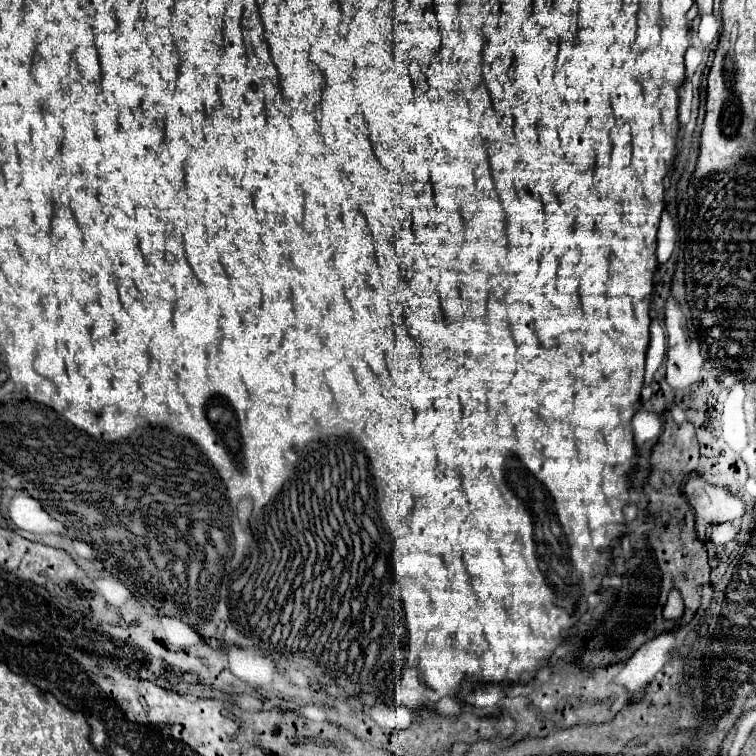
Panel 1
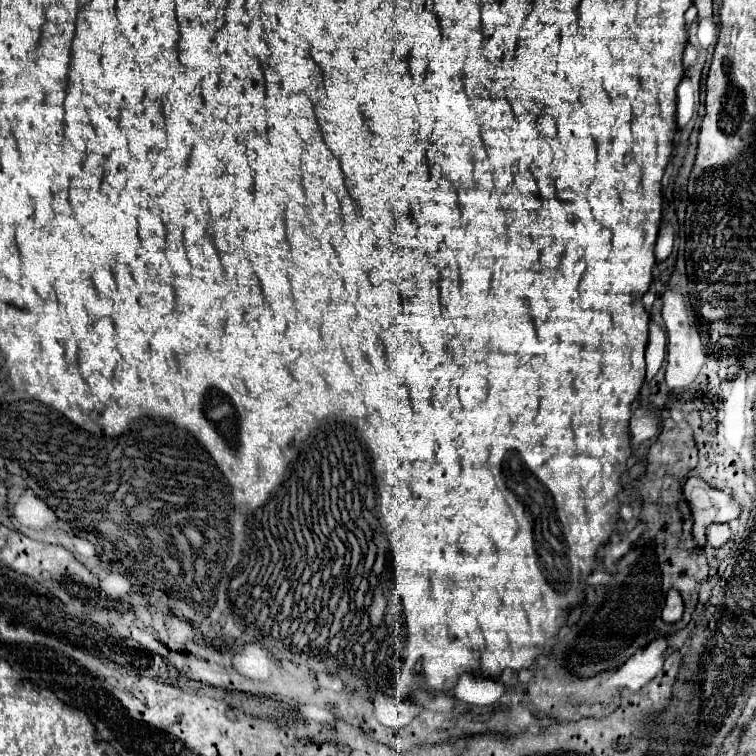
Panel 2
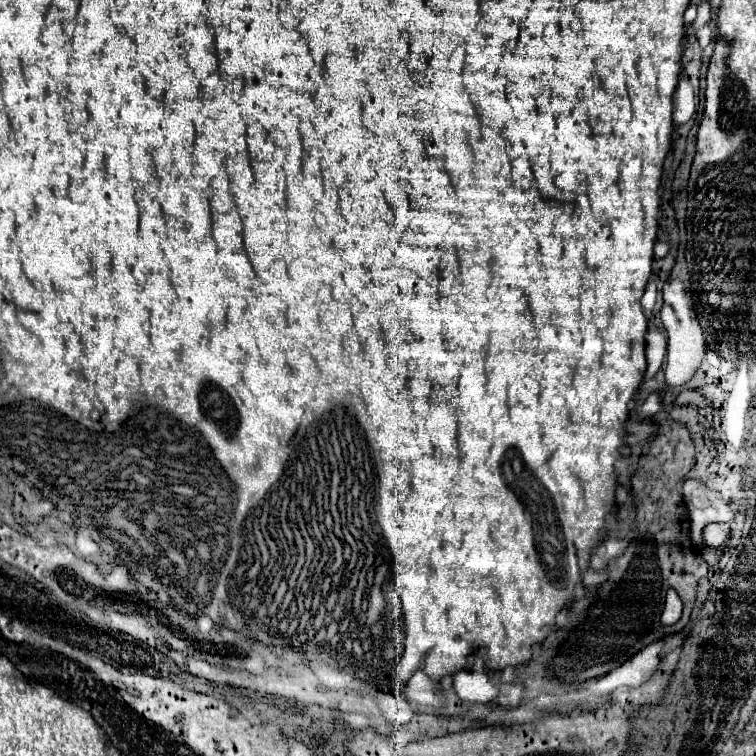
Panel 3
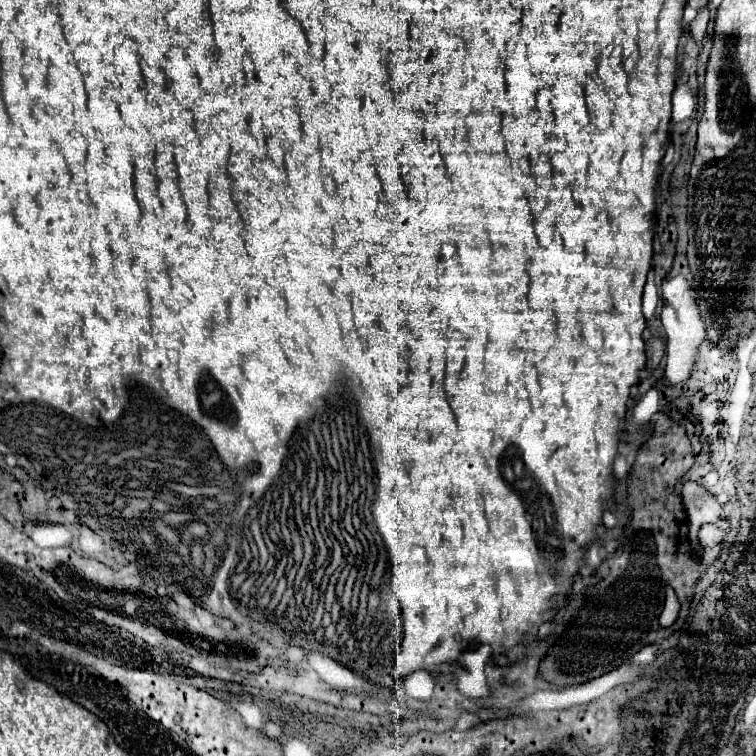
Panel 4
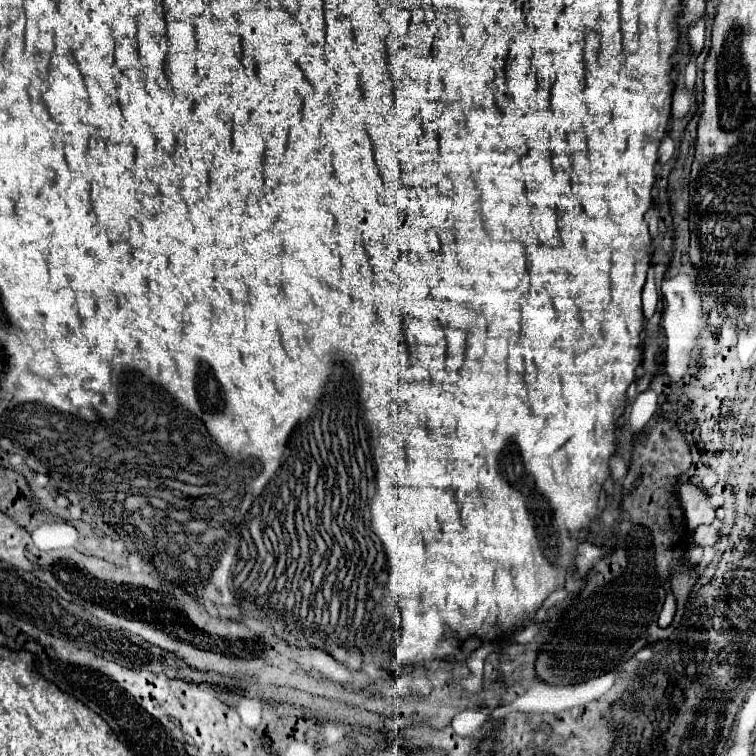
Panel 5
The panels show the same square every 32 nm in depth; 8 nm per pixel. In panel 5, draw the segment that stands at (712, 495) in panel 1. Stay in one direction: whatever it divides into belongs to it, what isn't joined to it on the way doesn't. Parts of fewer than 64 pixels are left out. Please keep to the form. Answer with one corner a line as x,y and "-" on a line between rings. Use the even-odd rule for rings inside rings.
694,484
680,486
680,504
688,520
688,532
692,534
700,524
712,524
716,520
716,506
712,506
710,496

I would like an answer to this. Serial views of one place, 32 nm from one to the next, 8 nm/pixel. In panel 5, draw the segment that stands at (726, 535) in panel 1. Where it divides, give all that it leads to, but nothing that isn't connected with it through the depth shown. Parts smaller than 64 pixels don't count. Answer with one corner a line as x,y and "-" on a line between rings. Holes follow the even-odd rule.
706,524
706,526
700,526
698,532
694,532
694,542
702,548
712,548
720,536
722,536
720,528
716,528
714,524

